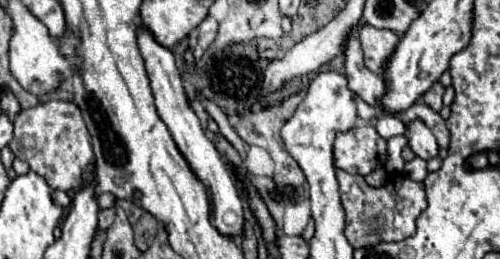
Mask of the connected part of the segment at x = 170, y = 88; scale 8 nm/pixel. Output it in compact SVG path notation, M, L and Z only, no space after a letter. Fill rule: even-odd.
M142 26L138 30L138 46L140 46L140 54L146 62L146 72L148 72L148 78L150 78L152 94L156 98L158 114L164 120L164 124L168 126L178 150L182 152L182 156L188 162L190 170L196 174L196 178L206 188L206 196L208 196L208 202L210 202L210 222L212 222L212 226L224 236L232 236L232 238L242 236L244 234L244 204L242 204L240 192L236 188L236 180L234 180L232 172L228 170L226 162L222 160L222 156L218 154L218 150L214 148L214 144L210 142L210 138L206 136L206 130L202 128L196 112L188 104L186 90L182 86L182 76L180 76L180 72L174 64L172 52L168 48L160 46L152 38L152 34Z

